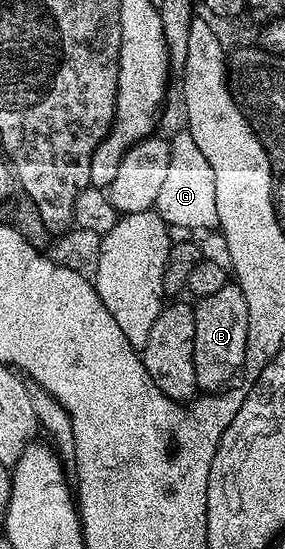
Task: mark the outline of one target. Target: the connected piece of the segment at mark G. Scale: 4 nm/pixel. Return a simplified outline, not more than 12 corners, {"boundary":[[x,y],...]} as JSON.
{"boundary":[[193,135],[170,138],[154,210],[192,231],[218,226],[217,183]]}

